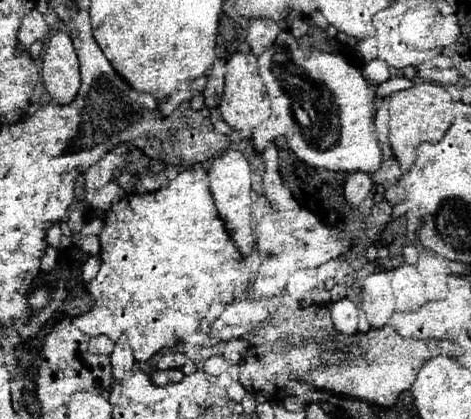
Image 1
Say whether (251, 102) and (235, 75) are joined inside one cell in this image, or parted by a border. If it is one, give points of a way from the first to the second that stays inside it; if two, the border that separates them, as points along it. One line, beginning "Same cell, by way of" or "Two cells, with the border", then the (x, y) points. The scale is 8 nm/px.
Same cell, by way of (235, 89)

